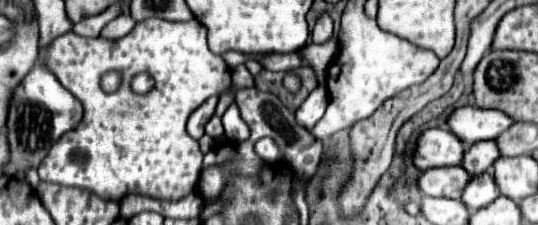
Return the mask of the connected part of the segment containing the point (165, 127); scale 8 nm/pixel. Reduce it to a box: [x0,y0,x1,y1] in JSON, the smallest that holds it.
[38,19,237,201]

